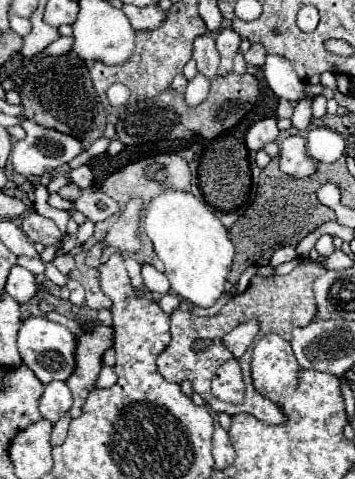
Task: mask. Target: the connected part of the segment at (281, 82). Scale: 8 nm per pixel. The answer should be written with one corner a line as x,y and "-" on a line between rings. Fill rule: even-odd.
268,54
262,70
264,70
264,78
270,90
280,98
290,100
290,78
294,74
294,68
290,66
290,62
284,56

